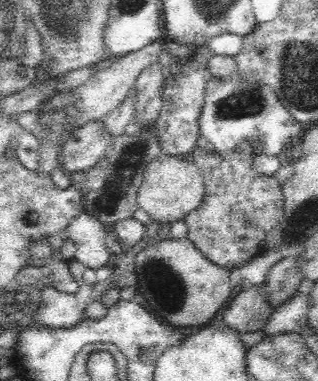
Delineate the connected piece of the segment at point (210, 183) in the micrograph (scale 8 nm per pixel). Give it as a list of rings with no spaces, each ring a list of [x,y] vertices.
[[[243,141],[239,145],[239,149],[231,155],[231,157],[223,157],[217,155],[215,151],[205,151],[205,149],[195,149],[193,155],[189,157],[195,167],[201,171],[203,179],[205,179],[205,201],[191,211],[185,217],[187,223],[187,241],[195,245],[195,249],[199,253],[203,253],[205,259],[209,259],[213,265],[223,267],[227,271],[235,271],[241,263],[253,259],[255,255],[259,255],[263,249],[263,243],[267,239],[267,235],[281,225],[283,221],[283,213],[285,213],[285,197],[283,197],[283,187],[275,181],[275,177],[265,177],[253,171],[253,147],[251,143]]]

